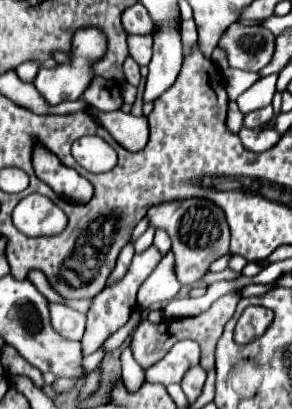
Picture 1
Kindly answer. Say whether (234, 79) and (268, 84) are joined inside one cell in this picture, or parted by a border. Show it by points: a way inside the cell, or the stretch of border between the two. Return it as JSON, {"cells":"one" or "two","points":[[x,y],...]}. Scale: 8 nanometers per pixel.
{"cells":"two","points":[[235,102],[238,97],[243,95],[243,92],[246,92],[262,77]]}

